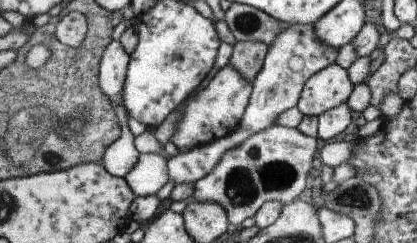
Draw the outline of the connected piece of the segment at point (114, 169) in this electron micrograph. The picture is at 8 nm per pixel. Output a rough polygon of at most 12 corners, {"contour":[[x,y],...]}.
{"contour":[[111,104],[120,135],[100,162],[109,174],[124,177],[139,153],[127,126],[125,108]]}

